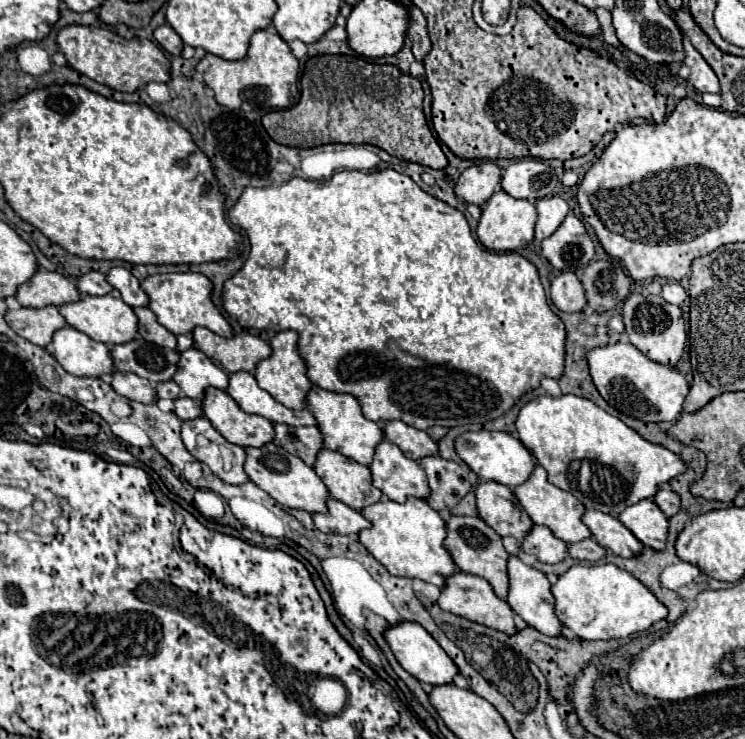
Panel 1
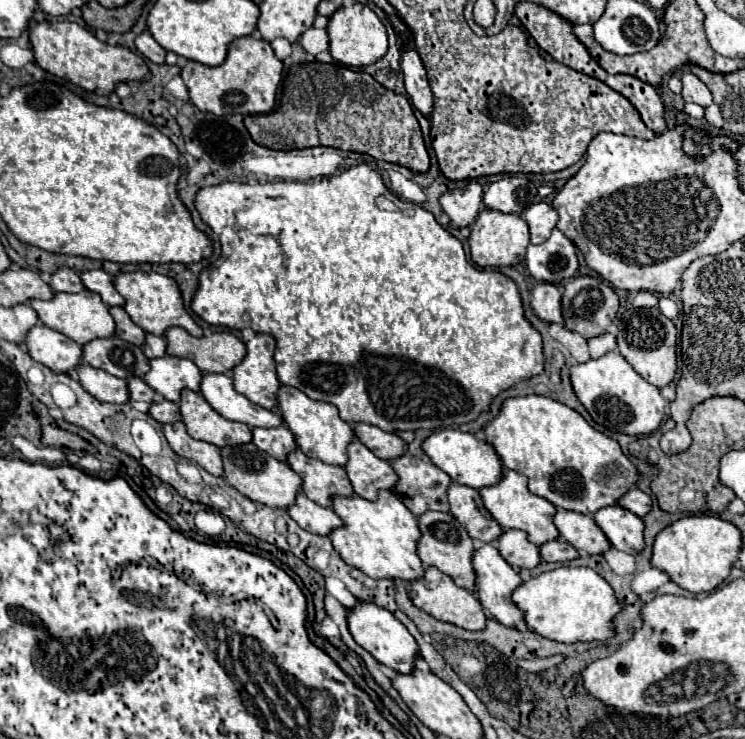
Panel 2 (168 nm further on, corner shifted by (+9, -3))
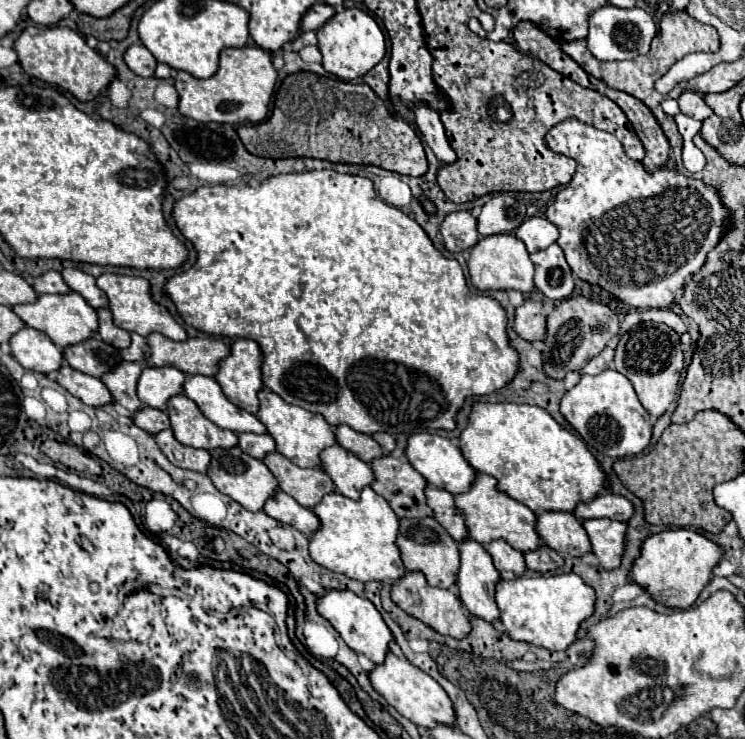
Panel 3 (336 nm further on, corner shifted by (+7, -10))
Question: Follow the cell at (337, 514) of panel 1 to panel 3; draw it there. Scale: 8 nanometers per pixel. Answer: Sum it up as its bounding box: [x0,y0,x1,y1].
[263,491,319,537]

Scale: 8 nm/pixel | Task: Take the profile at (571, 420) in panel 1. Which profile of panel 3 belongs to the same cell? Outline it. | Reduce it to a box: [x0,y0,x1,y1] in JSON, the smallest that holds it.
[459,403,605,511]

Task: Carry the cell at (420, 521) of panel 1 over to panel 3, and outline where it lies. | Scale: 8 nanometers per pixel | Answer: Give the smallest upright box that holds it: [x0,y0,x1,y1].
[309,487,405,581]

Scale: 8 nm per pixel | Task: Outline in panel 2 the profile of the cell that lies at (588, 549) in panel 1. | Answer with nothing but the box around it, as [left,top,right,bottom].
[541,540,579,562]

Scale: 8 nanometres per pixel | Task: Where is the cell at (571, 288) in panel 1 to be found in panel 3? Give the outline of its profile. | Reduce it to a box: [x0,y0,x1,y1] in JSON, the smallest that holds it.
[513,299,545,343]

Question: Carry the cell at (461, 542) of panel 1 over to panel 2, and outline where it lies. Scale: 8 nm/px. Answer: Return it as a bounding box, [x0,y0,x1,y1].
[417,512,475,592]

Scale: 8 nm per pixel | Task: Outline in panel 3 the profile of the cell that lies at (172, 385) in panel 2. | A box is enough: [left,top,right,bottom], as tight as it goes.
[137,367,185,409]

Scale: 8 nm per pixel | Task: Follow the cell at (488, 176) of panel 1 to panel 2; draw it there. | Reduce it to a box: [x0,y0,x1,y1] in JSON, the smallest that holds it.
[439,180,483,226]

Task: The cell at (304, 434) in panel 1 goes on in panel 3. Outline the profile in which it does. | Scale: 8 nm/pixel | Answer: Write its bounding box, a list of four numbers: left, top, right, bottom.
[237,433,275,459]

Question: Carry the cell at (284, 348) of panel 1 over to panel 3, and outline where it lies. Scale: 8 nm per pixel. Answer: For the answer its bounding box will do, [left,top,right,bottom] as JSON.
[213,339,263,413]

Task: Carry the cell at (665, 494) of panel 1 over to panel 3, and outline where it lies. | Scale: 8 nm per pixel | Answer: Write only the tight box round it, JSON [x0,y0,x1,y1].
[573,493,633,521]

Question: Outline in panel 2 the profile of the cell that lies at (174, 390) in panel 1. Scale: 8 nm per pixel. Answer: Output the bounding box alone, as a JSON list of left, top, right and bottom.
[129,378,155,402]

